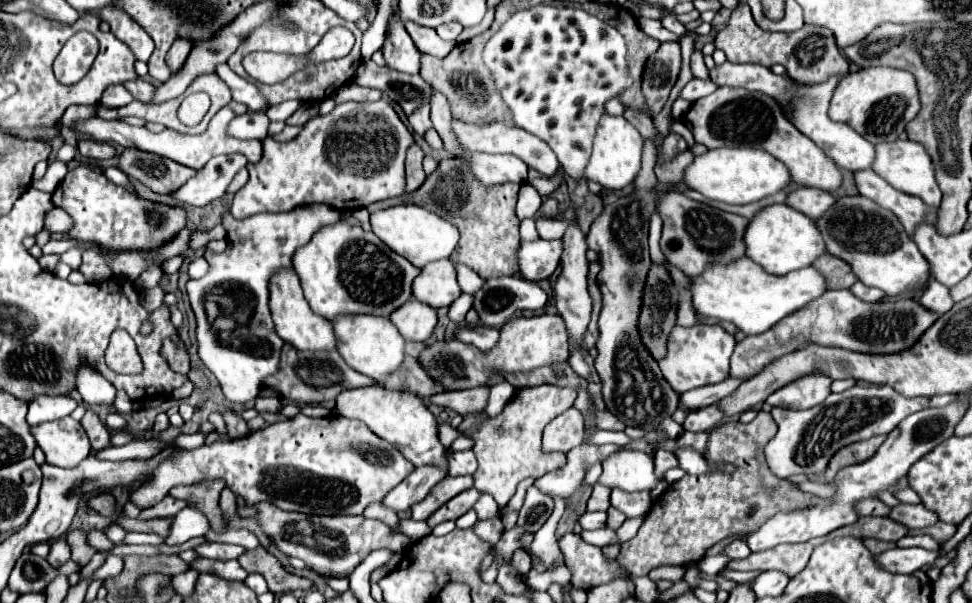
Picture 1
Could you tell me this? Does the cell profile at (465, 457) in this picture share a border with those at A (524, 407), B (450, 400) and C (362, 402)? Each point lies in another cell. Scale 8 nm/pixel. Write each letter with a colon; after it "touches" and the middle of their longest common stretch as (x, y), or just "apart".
A: touches (476, 460)
B: apart
C: touches (447, 461)

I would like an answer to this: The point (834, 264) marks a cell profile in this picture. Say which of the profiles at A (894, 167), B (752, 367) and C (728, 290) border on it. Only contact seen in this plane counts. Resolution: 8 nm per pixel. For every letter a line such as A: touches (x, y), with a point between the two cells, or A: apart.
A: apart
B: touches (839, 288)
C: touches (822, 274)

